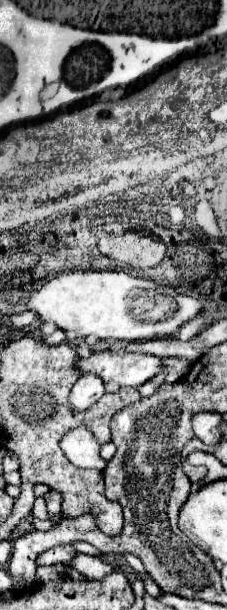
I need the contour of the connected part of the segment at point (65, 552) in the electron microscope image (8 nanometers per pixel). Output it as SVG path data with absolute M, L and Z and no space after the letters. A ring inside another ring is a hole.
M59 545L59 547L53 547L45 553L41 553L35 563L37 565L55 565L55 563L65 563L69 559L75 557L75 549L71 545Z

